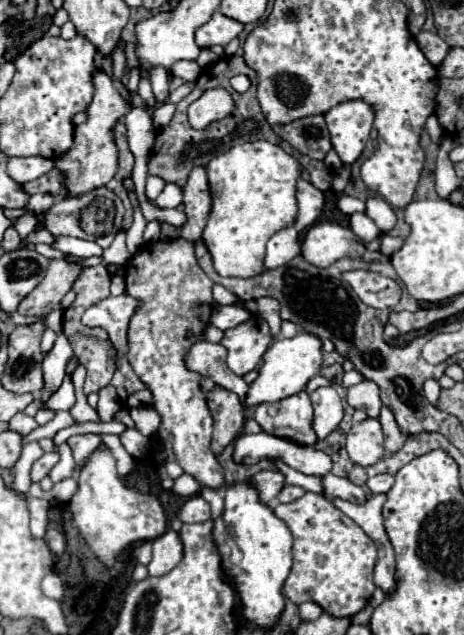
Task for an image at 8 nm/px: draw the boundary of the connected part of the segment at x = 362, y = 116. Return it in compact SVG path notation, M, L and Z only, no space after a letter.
M360 99L342 101L334 105L328 113L324 113L332 139L332 149L336 149L346 165L352 165L360 157L374 123L374 115L376 113L372 105Z

